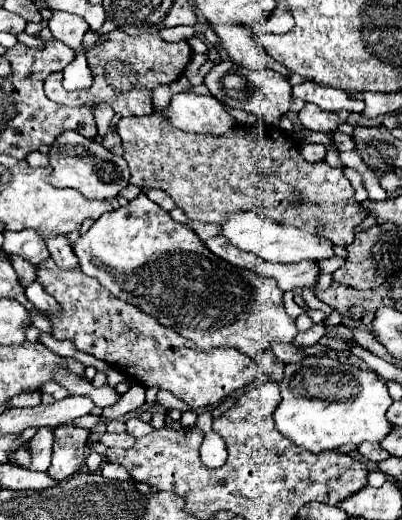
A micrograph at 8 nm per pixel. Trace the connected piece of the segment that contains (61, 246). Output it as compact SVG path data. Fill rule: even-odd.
M66 235L46 237L46 247L48 247L50 257L56 261L58 267L62 267L62 269L74 269L74 267L78 267L78 259L76 259L76 255L74 255Z

